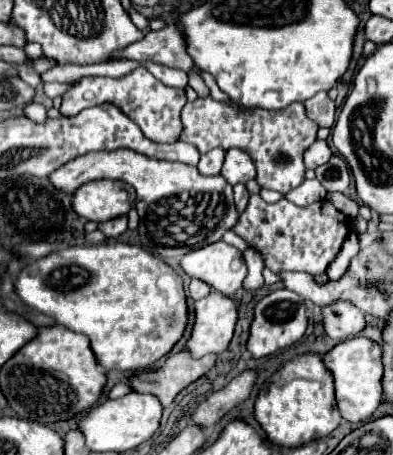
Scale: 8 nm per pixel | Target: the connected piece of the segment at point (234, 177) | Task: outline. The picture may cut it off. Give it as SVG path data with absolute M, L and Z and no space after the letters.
M229 149L225 157L225 165L221 169L221 175L227 179L227 183L245 183L255 179L255 165L243 149Z

